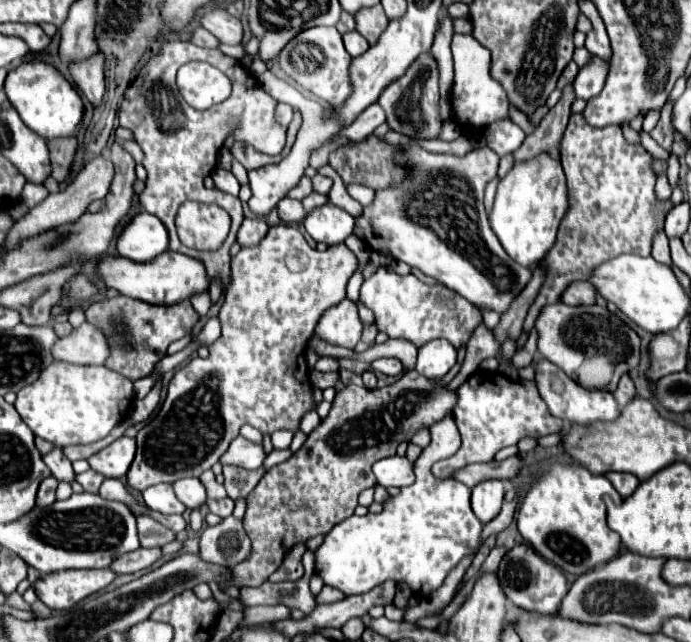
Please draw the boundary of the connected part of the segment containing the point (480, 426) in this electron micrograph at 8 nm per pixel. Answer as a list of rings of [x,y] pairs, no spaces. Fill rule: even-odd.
[[[477,371],[457,389],[457,393],[459,393],[459,403],[453,409],[453,417],[461,433],[461,449],[453,457],[437,461],[433,465],[431,473],[435,477],[449,479],[455,469],[463,469],[471,463],[487,463],[495,457],[497,451],[509,445],[517,445],[523,437],[539,439],[543,435],[559,433],[563,429],[563,421],[551,417],[533,381],[527,379],[511,381],[499,371],[485,371],[485,373]]]

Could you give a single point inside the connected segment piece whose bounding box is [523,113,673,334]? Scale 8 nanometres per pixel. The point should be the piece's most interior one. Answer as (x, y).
(613, 210)

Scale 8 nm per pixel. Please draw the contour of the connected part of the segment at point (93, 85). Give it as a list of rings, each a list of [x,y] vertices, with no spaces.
[[[93,53],[87,61],[75,61],[75,65],[69,65],[71,77],[79,91],[93,103],[99,105],[105,93],[105,81],[103,81],[103,53]]]

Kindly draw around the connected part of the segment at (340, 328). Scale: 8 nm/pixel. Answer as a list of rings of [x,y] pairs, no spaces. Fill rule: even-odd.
[[[343,299],[339,305],[333,305],[319,317],[319,327],[315,327],[315,337],[323,341],[353,349],[361,339],[363,323],[357,315],[357,307],[353,301]]]

